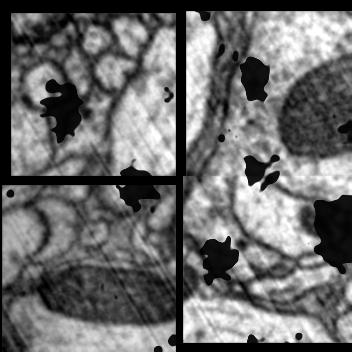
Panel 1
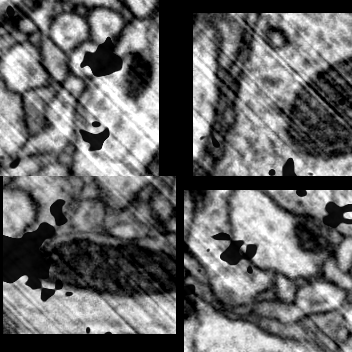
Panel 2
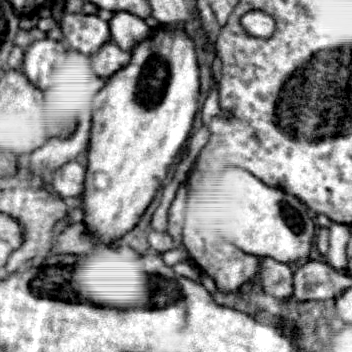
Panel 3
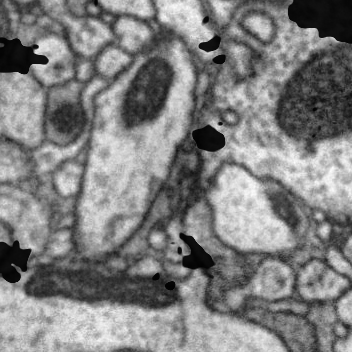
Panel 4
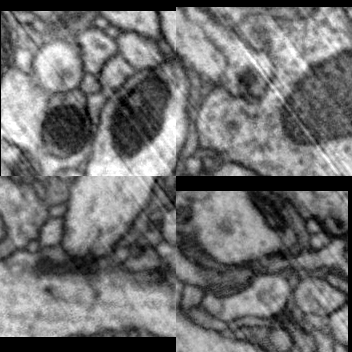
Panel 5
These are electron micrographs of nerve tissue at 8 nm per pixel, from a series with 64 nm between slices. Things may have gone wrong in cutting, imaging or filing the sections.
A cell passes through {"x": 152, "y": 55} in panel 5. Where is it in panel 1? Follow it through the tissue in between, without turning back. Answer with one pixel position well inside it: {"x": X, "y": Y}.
{"x": 132, "y": 36}

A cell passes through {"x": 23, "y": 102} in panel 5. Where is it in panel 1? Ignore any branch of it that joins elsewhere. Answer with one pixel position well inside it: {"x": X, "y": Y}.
{"x": 27, "y": 145}

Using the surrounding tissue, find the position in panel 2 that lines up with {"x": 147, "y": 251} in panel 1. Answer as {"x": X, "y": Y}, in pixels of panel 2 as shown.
{"x": 147, "y": 224}

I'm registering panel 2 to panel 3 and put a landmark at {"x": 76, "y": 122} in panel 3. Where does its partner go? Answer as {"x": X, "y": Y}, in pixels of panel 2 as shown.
{"x": 58, "y": 122}

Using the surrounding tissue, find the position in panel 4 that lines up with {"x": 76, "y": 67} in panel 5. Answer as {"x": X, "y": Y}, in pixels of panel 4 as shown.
{"x": 75, "y": 57}

